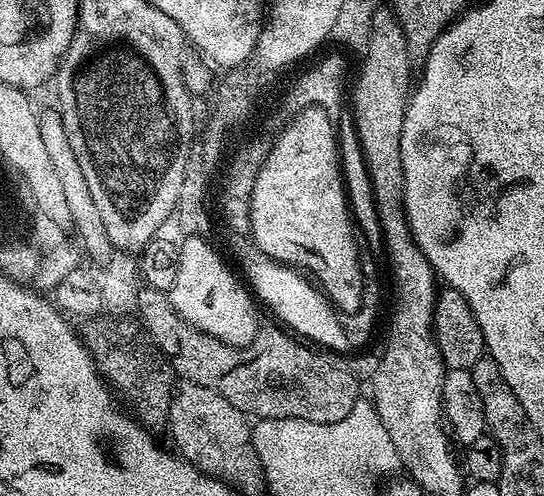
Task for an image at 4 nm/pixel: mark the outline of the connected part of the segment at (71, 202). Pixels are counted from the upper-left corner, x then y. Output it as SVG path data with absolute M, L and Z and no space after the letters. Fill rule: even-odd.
M40 111L38 113L42 141L45 142L46 152L53 161L54 169L58 173L58 180L62 183L65 190L66 203L69 205L70 223L75 223L75 232L81 241L86 259L90 262L107 264L110 260L110 249L114 244L105 230L105 222L101 218L101 213L93 202L93 194L89 194L89 186L85 182L85 174L81 174L81 166L77 163L77 154L73 154L73 146L69 146L69 134L65 134L65 122L58 111Z

